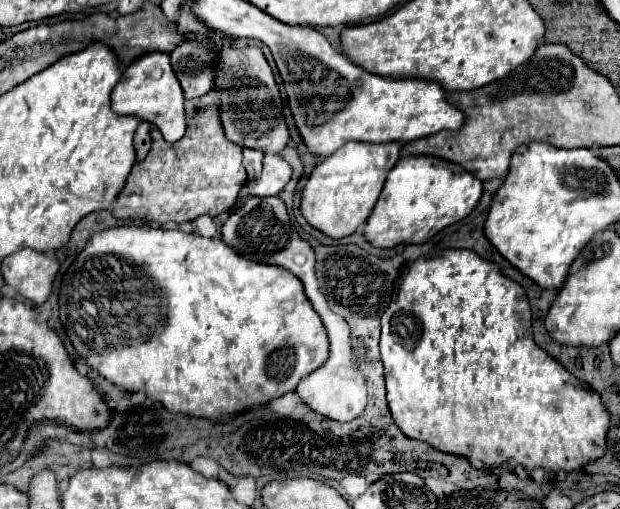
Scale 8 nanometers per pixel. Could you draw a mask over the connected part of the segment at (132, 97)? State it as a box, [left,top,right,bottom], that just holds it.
[112,52,186,142]

